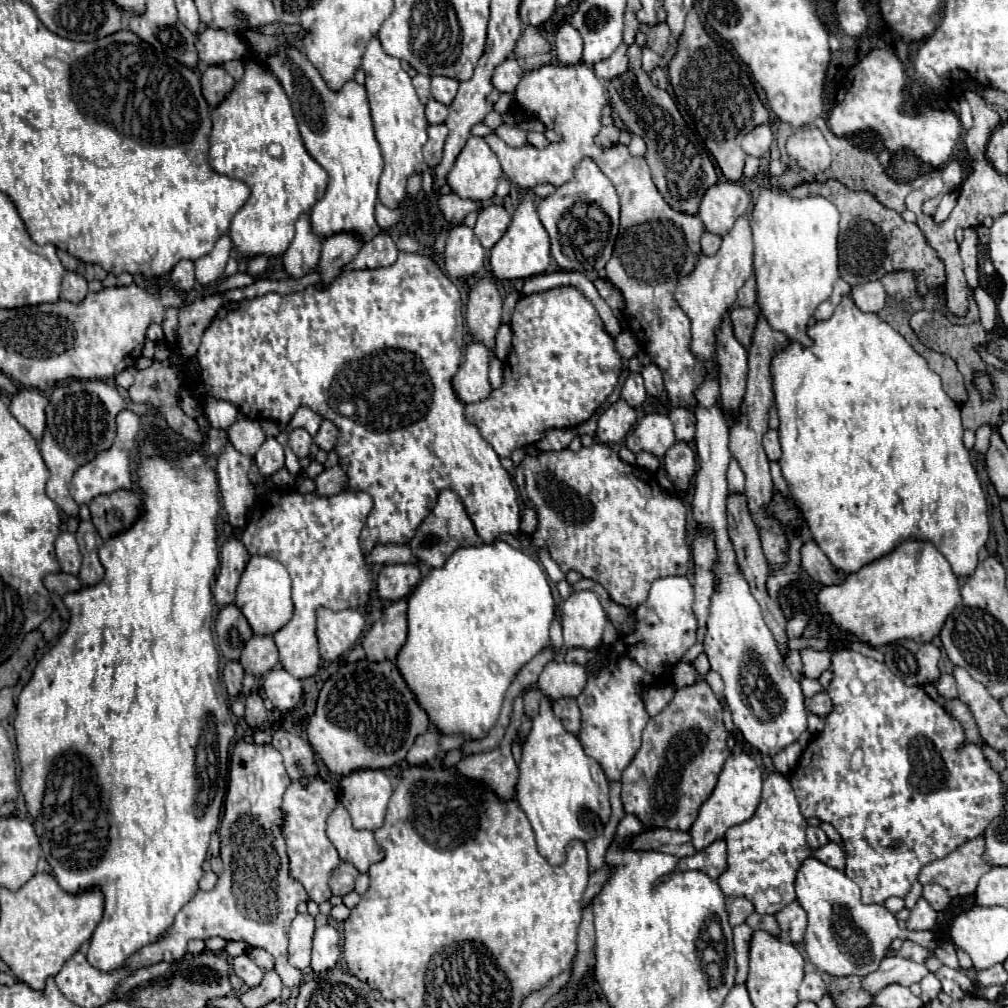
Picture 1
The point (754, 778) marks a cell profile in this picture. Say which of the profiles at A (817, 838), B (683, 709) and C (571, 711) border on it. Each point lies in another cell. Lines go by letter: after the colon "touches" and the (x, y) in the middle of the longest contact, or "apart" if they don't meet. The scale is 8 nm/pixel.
A: apart
B: touches (710, 794)
C: apart

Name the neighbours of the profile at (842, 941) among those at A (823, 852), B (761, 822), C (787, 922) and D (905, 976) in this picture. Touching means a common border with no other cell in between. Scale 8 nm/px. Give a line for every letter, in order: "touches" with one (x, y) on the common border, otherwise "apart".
A: touches (827, 864)
B: touches (796, 875)
C: touches (806, 918)
D: touches (877, 968)

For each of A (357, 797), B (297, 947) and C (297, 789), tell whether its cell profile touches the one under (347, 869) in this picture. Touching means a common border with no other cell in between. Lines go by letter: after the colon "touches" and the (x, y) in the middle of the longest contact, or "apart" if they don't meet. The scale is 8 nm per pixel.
A: apart
B: apart
C: touches (331, 876)

